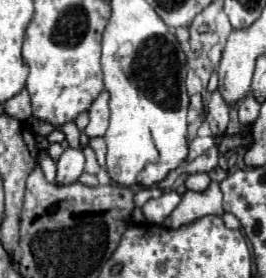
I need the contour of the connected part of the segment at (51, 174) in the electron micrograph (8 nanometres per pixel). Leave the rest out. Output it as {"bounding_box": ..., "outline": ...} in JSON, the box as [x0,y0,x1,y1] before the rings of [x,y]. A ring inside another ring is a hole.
{"bounding_box":[39,151,57,183],"outline":[[[41,151],[41,155],[39,155],[39,165],[41,165],[43,173],[45,173],[45,179],[47,179],[49,183],[55,183],[57,169],[55,169],[55,161],[47,155],[47,151]]]}

